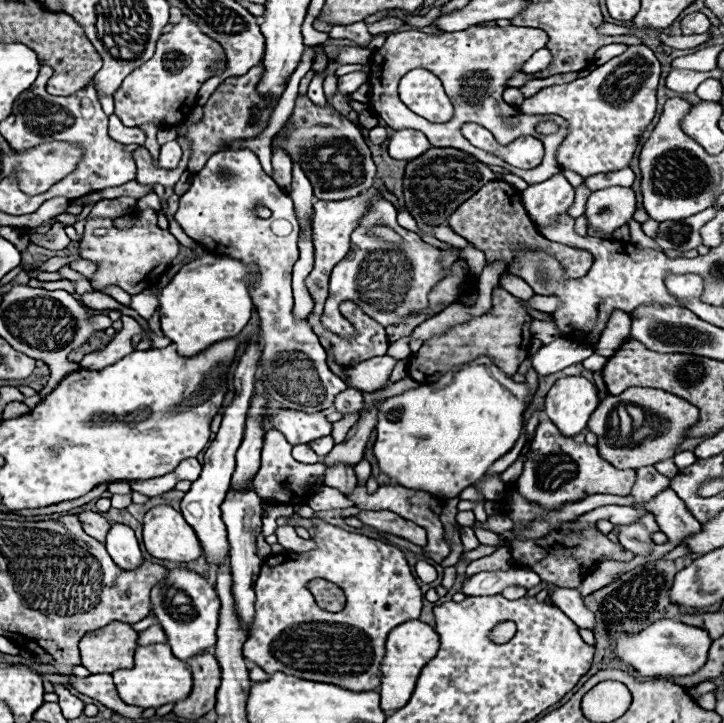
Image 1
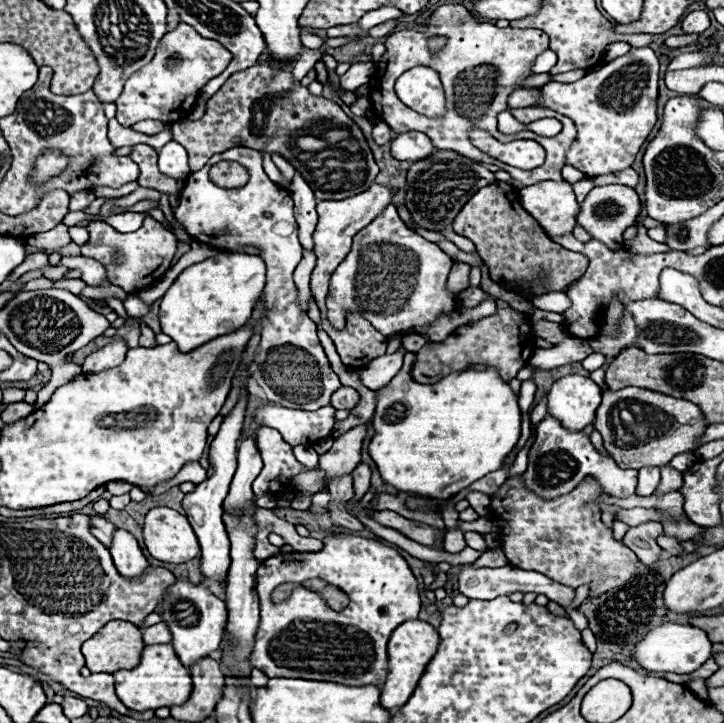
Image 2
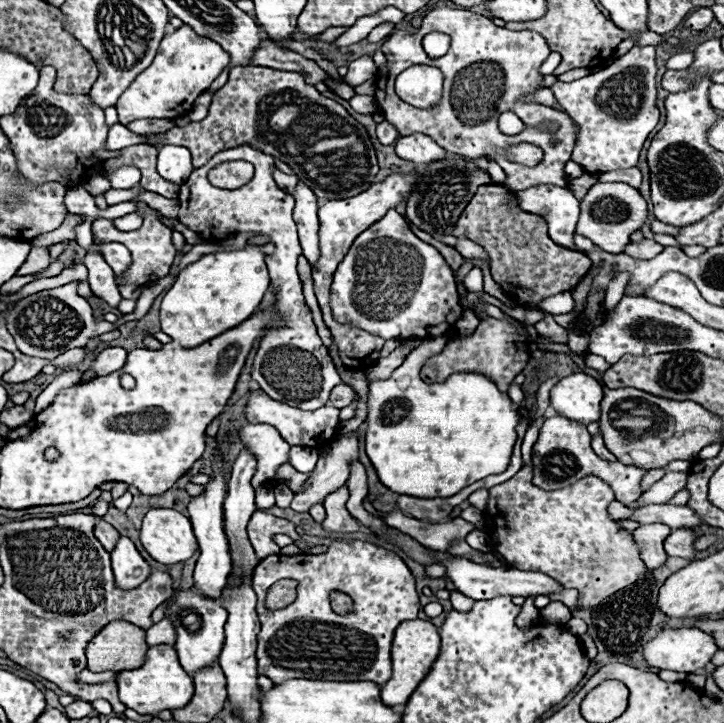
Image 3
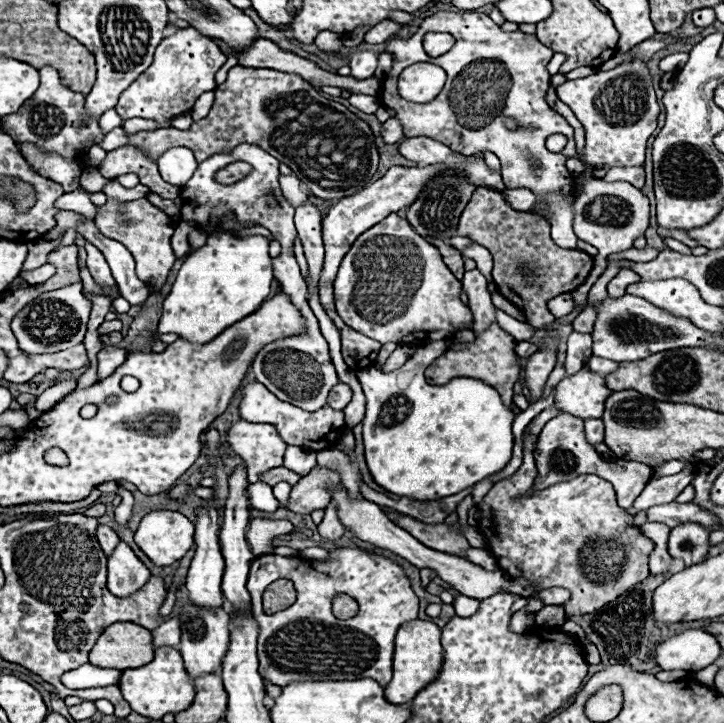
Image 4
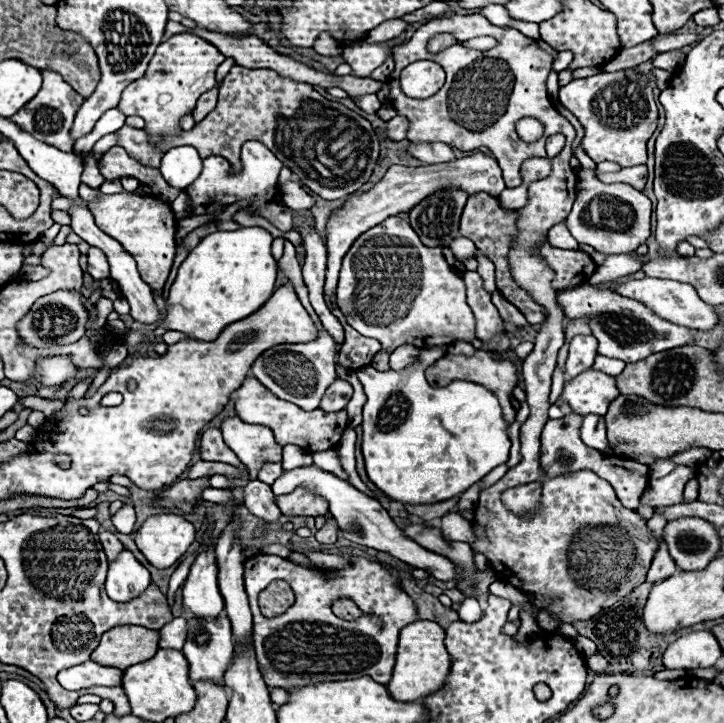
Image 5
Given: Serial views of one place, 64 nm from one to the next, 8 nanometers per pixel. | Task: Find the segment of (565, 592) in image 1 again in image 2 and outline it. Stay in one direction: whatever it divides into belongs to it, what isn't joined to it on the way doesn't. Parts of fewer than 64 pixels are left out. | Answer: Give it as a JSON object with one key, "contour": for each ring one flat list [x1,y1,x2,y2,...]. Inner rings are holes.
{"contour":[[470,566,466,570,462,570,458,574,458,584,460,584,460,594,468,596,468,598,480,598,480,600,488,600,488,598,496,598,496,596,504,596,510,592,536,592,536,594,546,594,552,602,560,604,568,616,572,618,572,622,576,624,578,630,584,630,588,626,588,618,576,608,572,606,574,600,574,590,562,584,556,584,554,580,548,580,546,576,542,576,540,572,532,572,532,570,520,570,520,568,512,568,512,566,504,566,504,568,478,568,472,570]]}

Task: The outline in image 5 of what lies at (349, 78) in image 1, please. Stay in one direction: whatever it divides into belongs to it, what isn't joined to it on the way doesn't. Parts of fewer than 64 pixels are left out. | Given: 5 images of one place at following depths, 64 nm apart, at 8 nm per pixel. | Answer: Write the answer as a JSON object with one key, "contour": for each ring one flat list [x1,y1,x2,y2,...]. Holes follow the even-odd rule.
{"contour":[[356,42,352,46,346,46,342,56,352,66,352,74,358,78,368,78,390,54,390,48,384,48,380,44,368,44,368,42]]}

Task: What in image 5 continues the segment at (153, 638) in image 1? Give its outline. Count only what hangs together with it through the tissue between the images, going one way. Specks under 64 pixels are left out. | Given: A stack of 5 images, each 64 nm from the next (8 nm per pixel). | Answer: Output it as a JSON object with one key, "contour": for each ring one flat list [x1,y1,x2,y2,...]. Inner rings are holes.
{"contour":[[174,618,166,626,162,626,158,632,160,632,160,640,158,640,160,648,182,650,184,640,186,640,186,620,184,618]]}

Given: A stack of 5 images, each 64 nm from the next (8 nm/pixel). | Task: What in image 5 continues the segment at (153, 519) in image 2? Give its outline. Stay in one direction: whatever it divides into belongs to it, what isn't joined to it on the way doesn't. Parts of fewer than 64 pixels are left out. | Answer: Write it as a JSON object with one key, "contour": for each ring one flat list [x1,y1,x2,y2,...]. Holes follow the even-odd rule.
{"contour":[[154,514,142,522,134,540,152,566,170,568,186,554,194,538,196,530,184,516]]}

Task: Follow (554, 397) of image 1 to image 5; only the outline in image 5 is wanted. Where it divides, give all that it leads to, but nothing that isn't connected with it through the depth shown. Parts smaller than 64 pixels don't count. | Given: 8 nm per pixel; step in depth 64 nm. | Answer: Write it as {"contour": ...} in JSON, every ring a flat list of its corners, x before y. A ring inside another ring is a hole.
{"contour":[[584,370,576,378,564,382,562,400,574,414,604,416,608,404,618,396,618,388,612,376,596,370]]}

